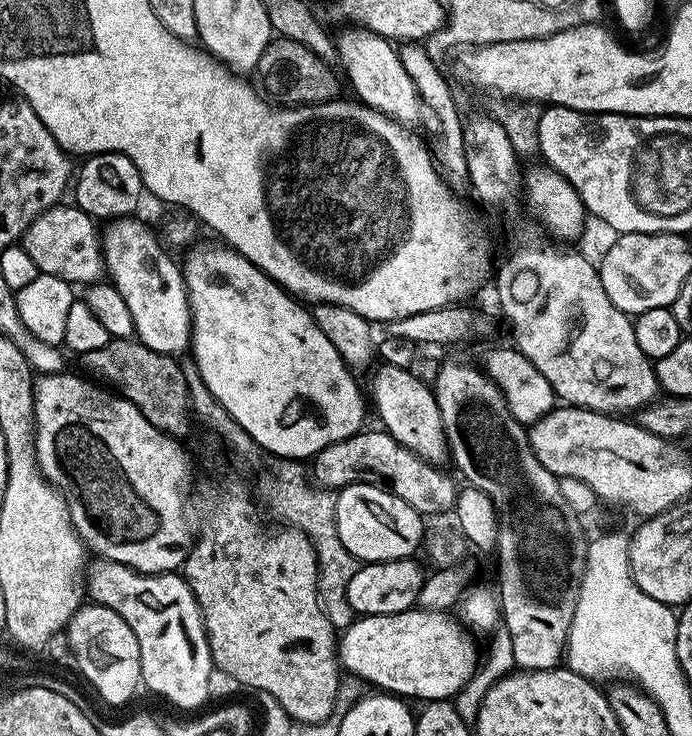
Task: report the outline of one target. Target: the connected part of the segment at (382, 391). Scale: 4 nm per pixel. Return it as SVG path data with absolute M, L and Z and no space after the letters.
M383 362L377 363L375 365L376 373L372 376L372 396L370 392L370 400L376 403L376 412L380 415L380 420L382 423L383 431L388 432L395 438L395 440L399 444L405 444L406 447L410 449L414 454L418 454L423 460L426 462L430 462L431 464L435 464L437 466L444 466L449 463L450 457L448 454L448 443L446 442L446 438L444 437L444 428L442 427L442 414L438 410L438 402L436 401L436 393L433 391L431 387L428 388L426 385L423 384L422 381L419 380L418 377L415 376L415 371L409 370L407 368L399 368L398 366L394 366L393 364L386 364Z

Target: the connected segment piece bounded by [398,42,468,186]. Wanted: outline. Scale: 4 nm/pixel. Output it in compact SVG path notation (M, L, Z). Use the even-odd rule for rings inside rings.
M404 42L399 45L398 51L402 66L406 68L406 74L410 74L410 82L420 95L420 102L425 113L432 115L436 123L436 141L431 141L430 151L449 185L462 186L468 184L468 167L466 166L466 154L464 153L464 120L460 116L460 108L452 97L452 88L447 80L440 74L439 68L432 61L430 53L424 49L420 42Z

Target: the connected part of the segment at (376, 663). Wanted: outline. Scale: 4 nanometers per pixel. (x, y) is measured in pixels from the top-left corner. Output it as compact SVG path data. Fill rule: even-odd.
M422 607L408 608L398 614L360 616L338 636L338 659L345 673L353 672L360 680L373 684L373 689L401 698L413 696L419 702L455 697L470 683L478 669L476 644L459 619L448 617L447 611L430 612Z

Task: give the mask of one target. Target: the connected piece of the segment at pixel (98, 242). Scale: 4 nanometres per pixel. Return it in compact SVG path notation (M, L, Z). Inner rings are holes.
M75 206L48 208L25 230L22 246L45 276L57 276L73 286L91 286L105 275L102 236L97 221Z

